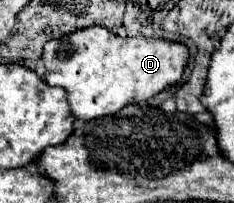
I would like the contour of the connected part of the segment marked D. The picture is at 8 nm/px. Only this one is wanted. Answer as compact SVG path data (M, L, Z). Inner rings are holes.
M103 26L75 30L43 46L47 86L59 86L67 94L73 118L93 120L119 112L123 106L153 98L179 82L187 64L187 48L169 40L119 38Z

